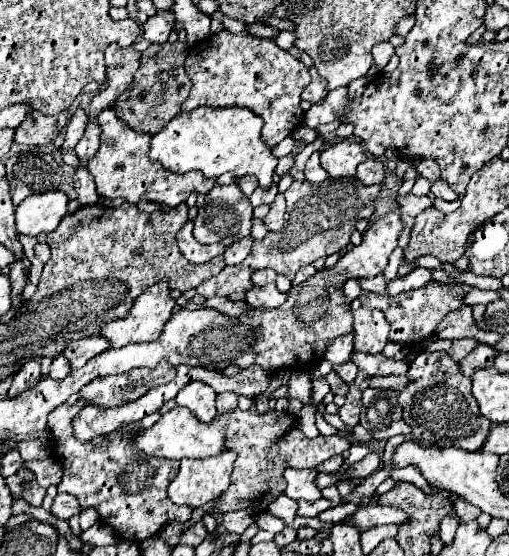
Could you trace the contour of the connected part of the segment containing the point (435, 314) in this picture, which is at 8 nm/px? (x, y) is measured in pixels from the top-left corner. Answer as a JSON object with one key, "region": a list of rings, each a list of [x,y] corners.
{"region":[[[428,282],[426,286],[418,288],[418,290],[410,290],[410,292],[400,292],[396,296],[380,296],[374,292],[362,292],[360,294],[360,302],[362,306],[368,308],[378,308],[384,312],[386,320],[392,326],[390,332],[390,340],[392,342],[404,342],[404,344],[416,344],[422,342],[426,336],[434,334],[434,328],[438,326],[438,322],[452,310],[462,306],[462,296],[470,290],[470,286],[466,284],[456,284],[456,286],[446,286],[440,282]]]}

